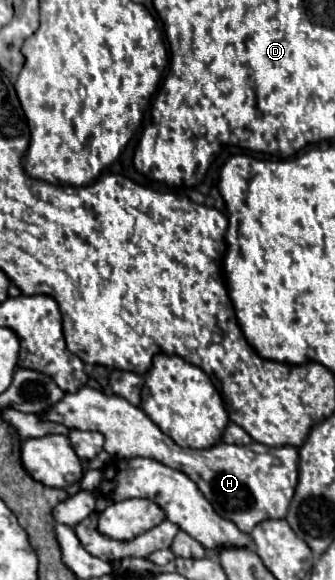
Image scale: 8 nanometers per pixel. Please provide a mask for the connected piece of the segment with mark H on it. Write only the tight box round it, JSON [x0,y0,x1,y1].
[37,385,299,533]

